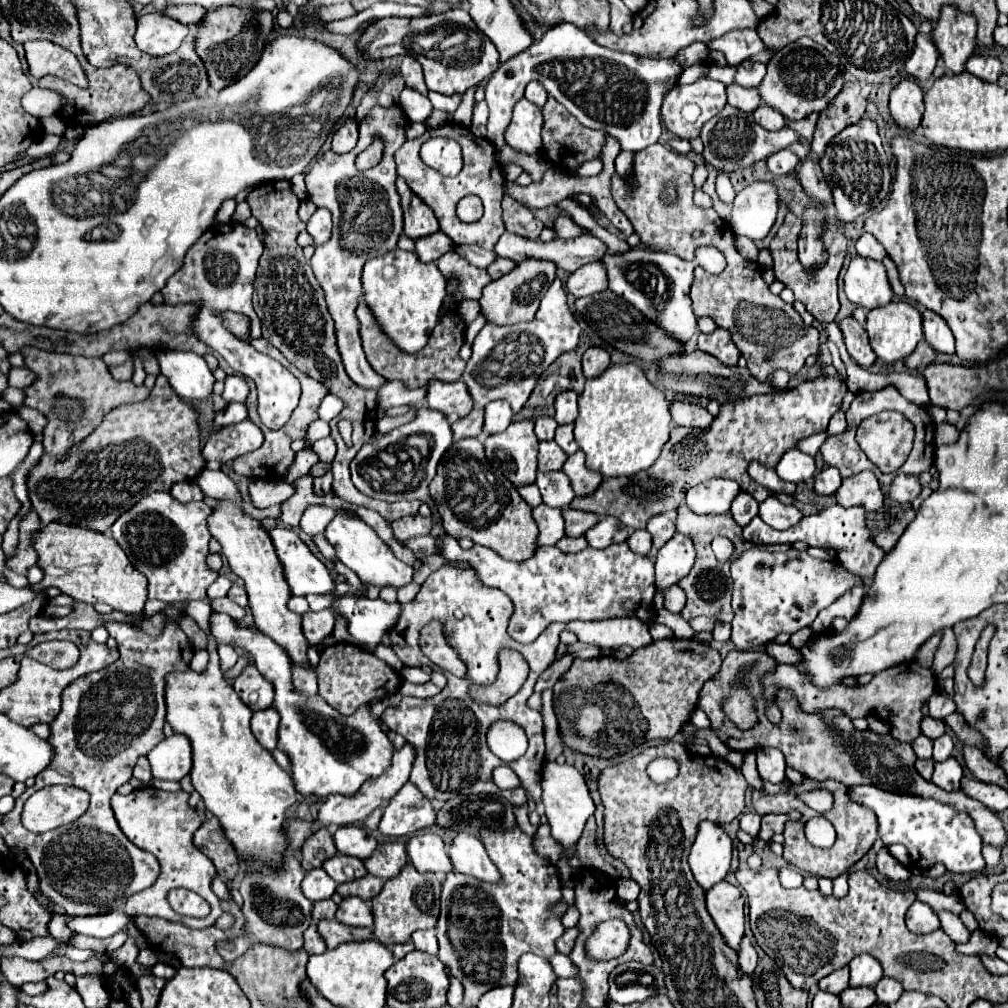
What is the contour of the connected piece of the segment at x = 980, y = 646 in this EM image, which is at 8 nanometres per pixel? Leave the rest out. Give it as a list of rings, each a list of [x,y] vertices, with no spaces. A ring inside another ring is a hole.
[[[988,624],[976,644],[976,650],[974,650],[974,656],[972,656],[972,664],[968,668],[968,676],[974,684],[984,684],[984,672],[986,672],[986,652],[988,652],[988,642],[992,640],[996,632],[996,626]]]

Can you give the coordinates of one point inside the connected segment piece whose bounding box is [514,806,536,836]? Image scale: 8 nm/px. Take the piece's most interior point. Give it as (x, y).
(522, 815)

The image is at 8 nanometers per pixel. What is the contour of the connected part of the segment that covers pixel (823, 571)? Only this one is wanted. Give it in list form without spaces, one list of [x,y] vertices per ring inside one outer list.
[[[760,548],[746,550],[740,558],[736,558],[730,566],[734,590],[732,590],[732,608],[734,608],[734,620],[732,620],[732,642],[738,650],[752,650],[760,644],[770,642],[780,632],[794,634],[800,628],[808,628],[818,612],[826,606],[830,606],[836,598],[840,598],[846,590],[854,586],[864,586],[864,578],[858,574],[852,574],[846,570],[840,562],[832,560],[818,560],[808,556],[802,550],[786,550],[786,552],[766,552]]]

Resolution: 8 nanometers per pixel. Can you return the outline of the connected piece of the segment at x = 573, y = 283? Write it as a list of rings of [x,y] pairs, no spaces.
[[[590,262],[572,272],[566,280],[566,290],[574,296],[592,296],[600,290],[606,290],[606,270],[600,262]]]

